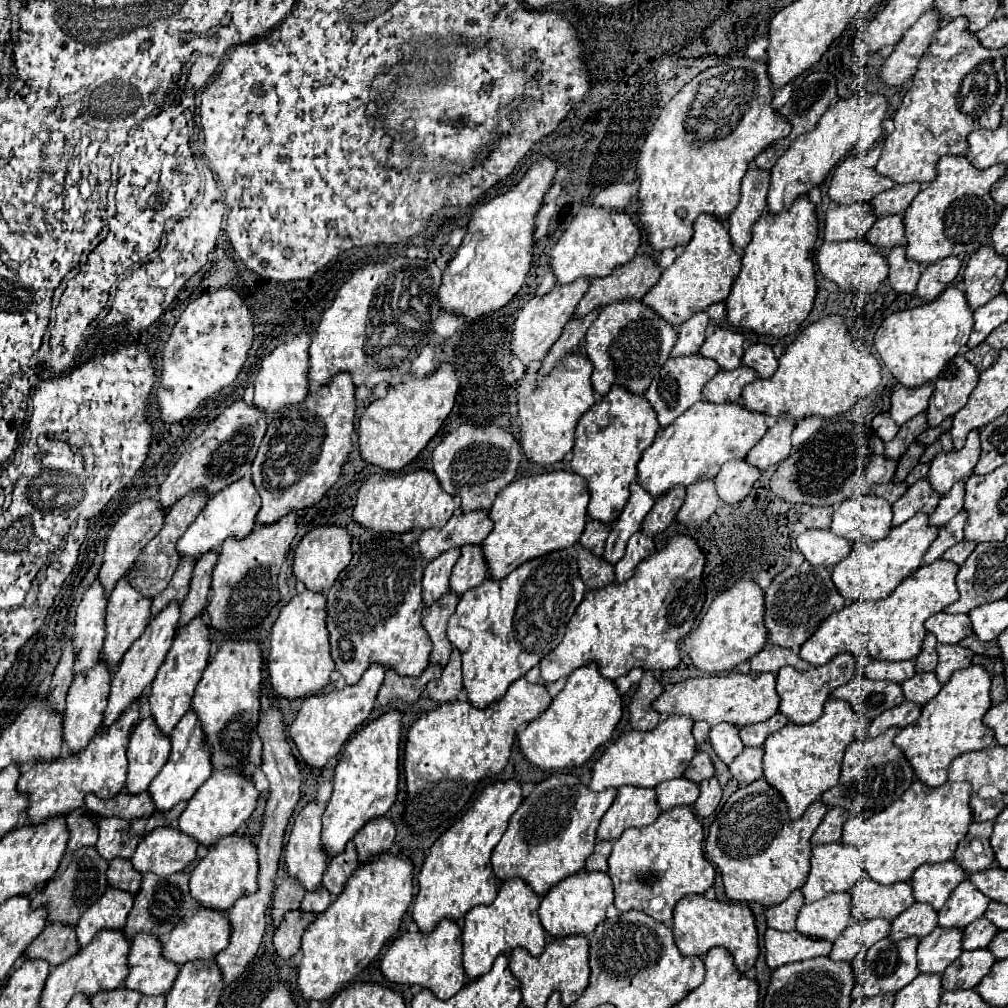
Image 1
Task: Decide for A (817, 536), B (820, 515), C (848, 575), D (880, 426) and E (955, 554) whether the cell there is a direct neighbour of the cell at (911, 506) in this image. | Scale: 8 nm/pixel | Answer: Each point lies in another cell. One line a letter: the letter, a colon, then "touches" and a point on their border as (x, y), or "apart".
A: apart
B: apart
C: touches (910, 518)
D: apart
E: apart

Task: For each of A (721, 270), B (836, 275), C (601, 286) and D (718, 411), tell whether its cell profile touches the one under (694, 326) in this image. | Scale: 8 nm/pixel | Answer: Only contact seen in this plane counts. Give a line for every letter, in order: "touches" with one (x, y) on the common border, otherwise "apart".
A: touches (689, 318)
B: apart
C: apart
D: apart

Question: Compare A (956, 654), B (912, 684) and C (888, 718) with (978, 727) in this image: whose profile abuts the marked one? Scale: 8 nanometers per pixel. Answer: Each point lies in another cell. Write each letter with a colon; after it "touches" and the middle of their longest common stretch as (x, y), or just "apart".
A: touches (956, 670)
B: touches (933, 697)
C: touches (913, 722)

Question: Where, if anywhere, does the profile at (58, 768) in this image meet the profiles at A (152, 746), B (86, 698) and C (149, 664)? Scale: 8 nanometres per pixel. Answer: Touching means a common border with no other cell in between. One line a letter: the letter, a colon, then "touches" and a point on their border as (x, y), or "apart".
A: touches (126, 756)
B: touches (86, 746)
C: touches (119, 715)

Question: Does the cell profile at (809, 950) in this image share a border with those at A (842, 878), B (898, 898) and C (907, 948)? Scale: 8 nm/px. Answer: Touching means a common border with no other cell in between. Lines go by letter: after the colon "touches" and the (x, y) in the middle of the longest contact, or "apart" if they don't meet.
A: apart
B: apart
C: apart

